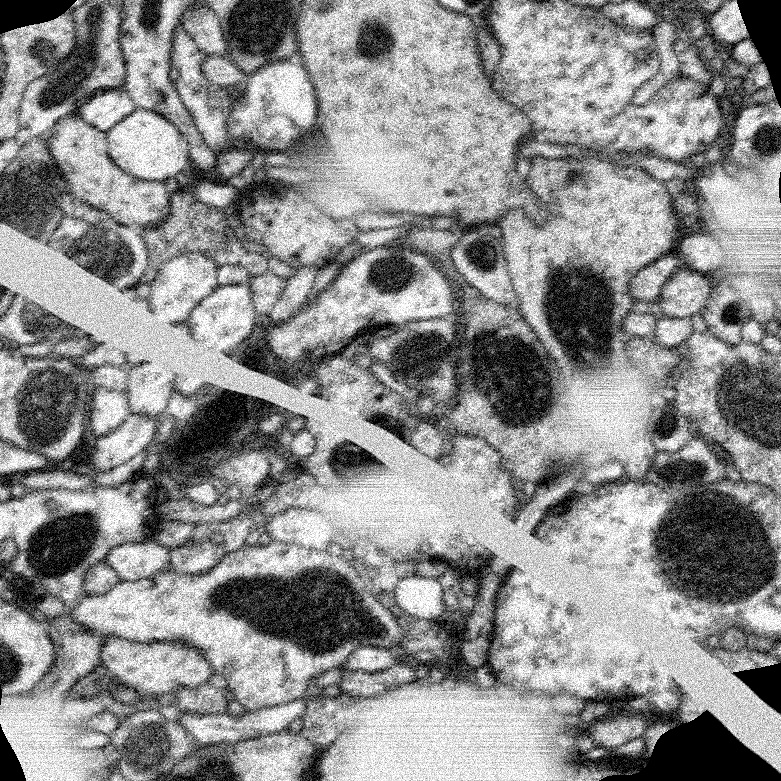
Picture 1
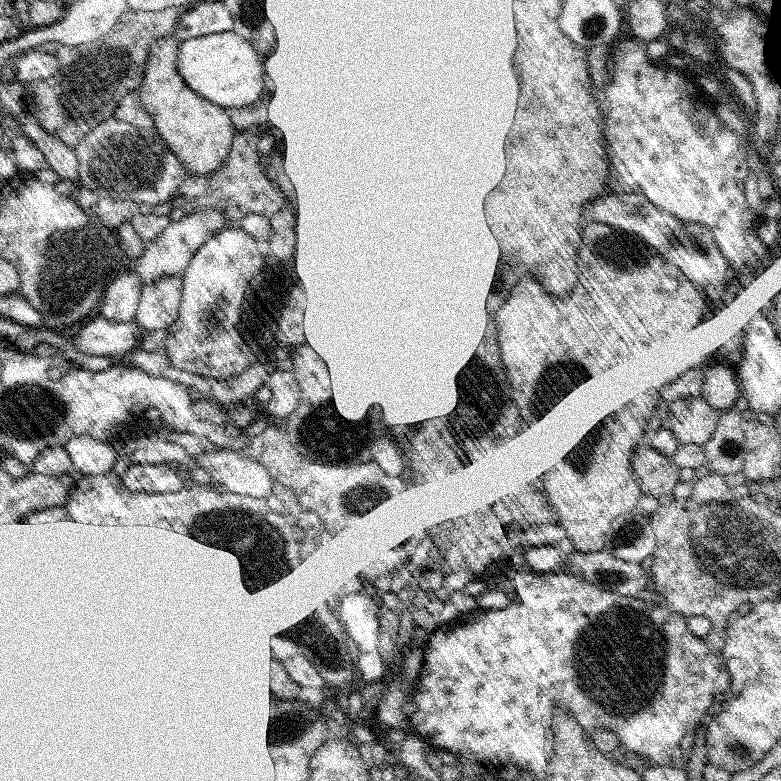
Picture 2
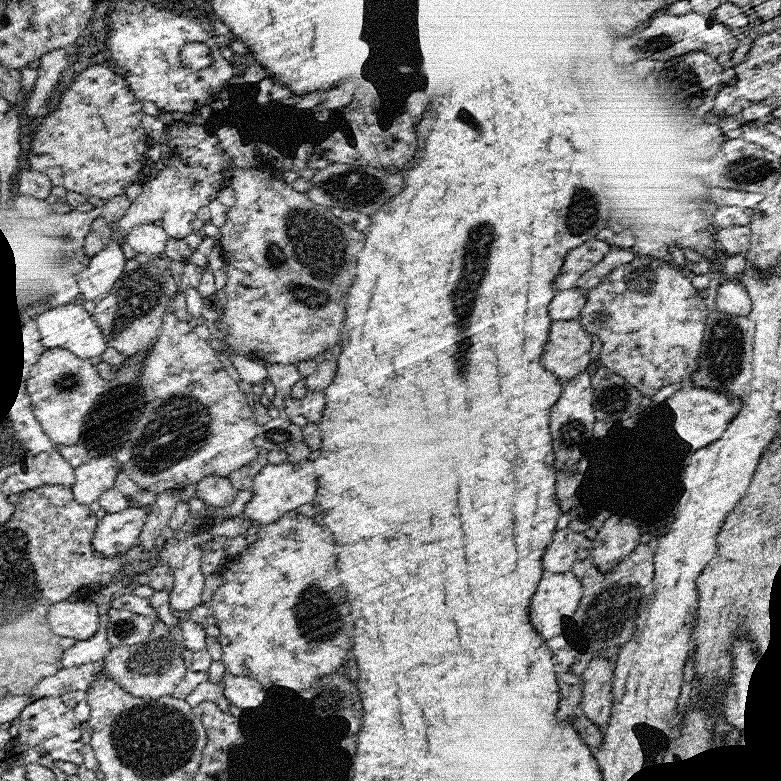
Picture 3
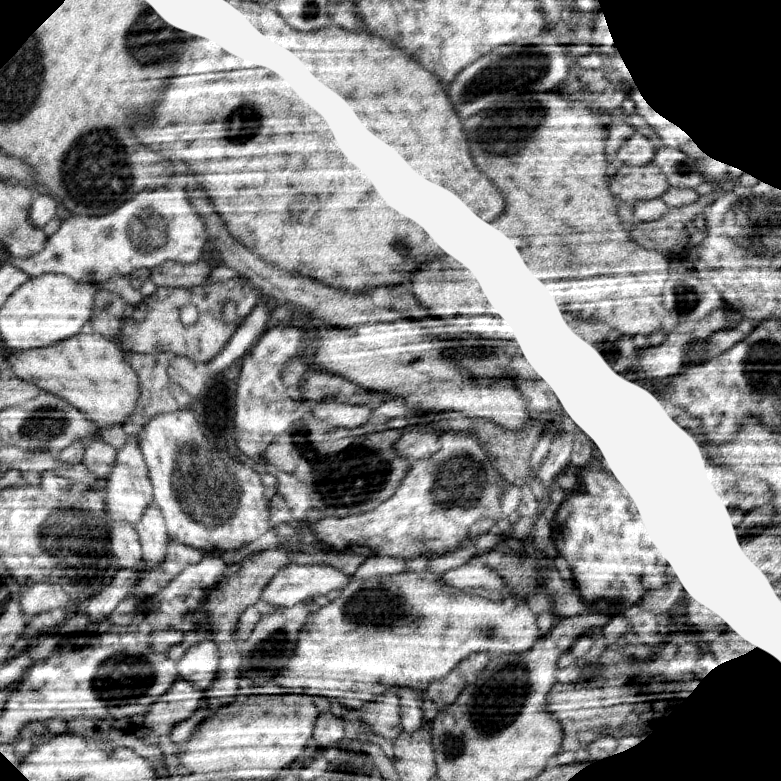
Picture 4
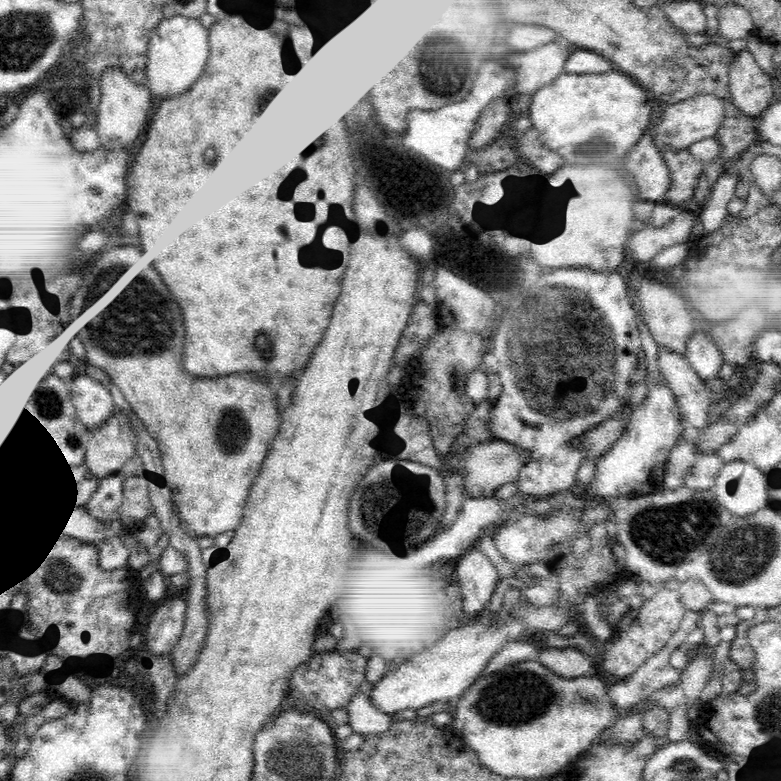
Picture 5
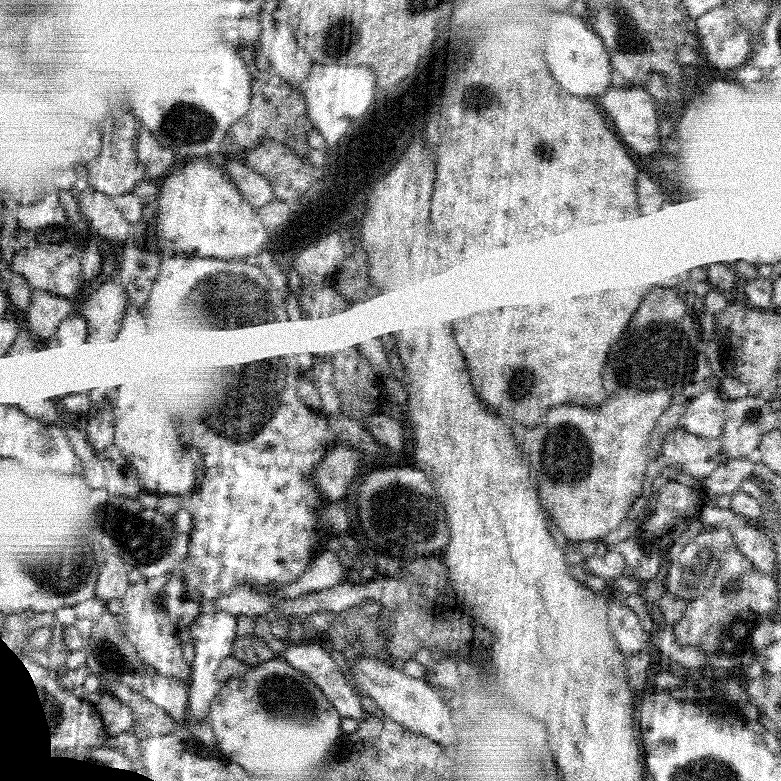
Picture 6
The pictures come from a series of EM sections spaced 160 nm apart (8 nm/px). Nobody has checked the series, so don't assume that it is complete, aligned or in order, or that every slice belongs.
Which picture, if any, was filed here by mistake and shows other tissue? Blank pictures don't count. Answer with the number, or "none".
3

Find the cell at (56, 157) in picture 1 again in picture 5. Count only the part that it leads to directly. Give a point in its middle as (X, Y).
(584, 211)

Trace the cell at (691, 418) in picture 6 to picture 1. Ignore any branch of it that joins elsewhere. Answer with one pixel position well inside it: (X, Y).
(699, 252)

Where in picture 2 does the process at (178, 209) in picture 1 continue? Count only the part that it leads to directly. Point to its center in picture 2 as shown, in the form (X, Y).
(241, 186)

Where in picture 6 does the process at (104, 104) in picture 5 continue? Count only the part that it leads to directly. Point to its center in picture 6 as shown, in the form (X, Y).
(634, 110)

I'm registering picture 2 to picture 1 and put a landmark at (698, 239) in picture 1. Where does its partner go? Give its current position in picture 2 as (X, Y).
(724, 372)

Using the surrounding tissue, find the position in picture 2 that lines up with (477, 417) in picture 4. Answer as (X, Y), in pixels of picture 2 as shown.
(437, 470)

